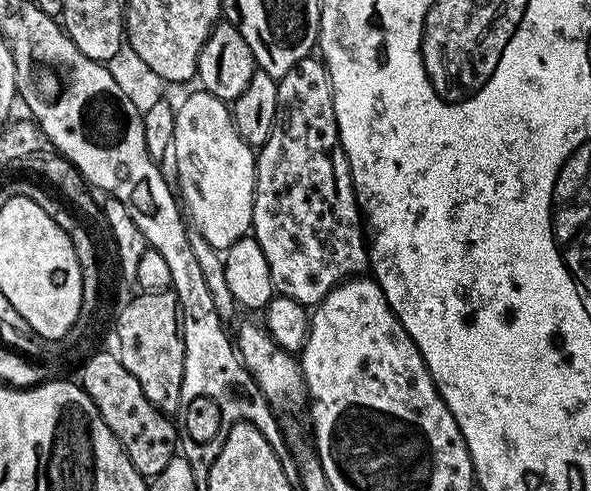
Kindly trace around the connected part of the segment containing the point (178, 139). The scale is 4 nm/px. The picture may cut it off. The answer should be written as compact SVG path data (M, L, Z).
M197 90L192 92L182 104L177 104L174 112L172 159L174 155L174 167L178 170L176 187L180 192L181 206L188 216L193 230L198 231L204 237L204 241L208 241L208 245L212 245L219 253L225 253L252 227L256 151L240 137L234 124L231 108L223 100L211 95L209 91Z

